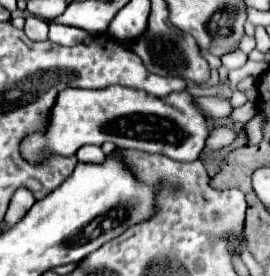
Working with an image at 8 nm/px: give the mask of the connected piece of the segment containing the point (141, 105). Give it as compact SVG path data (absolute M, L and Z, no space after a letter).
M122 85L106 89L64 89L52 107L52 119L46 133L28 135L22 141L22 155L36 161L44 153L74 155L82 145L102 145L106 141L122 149L166 155L174 161L196 161L208 137L208 117L194 105L186 91L154 97Z

